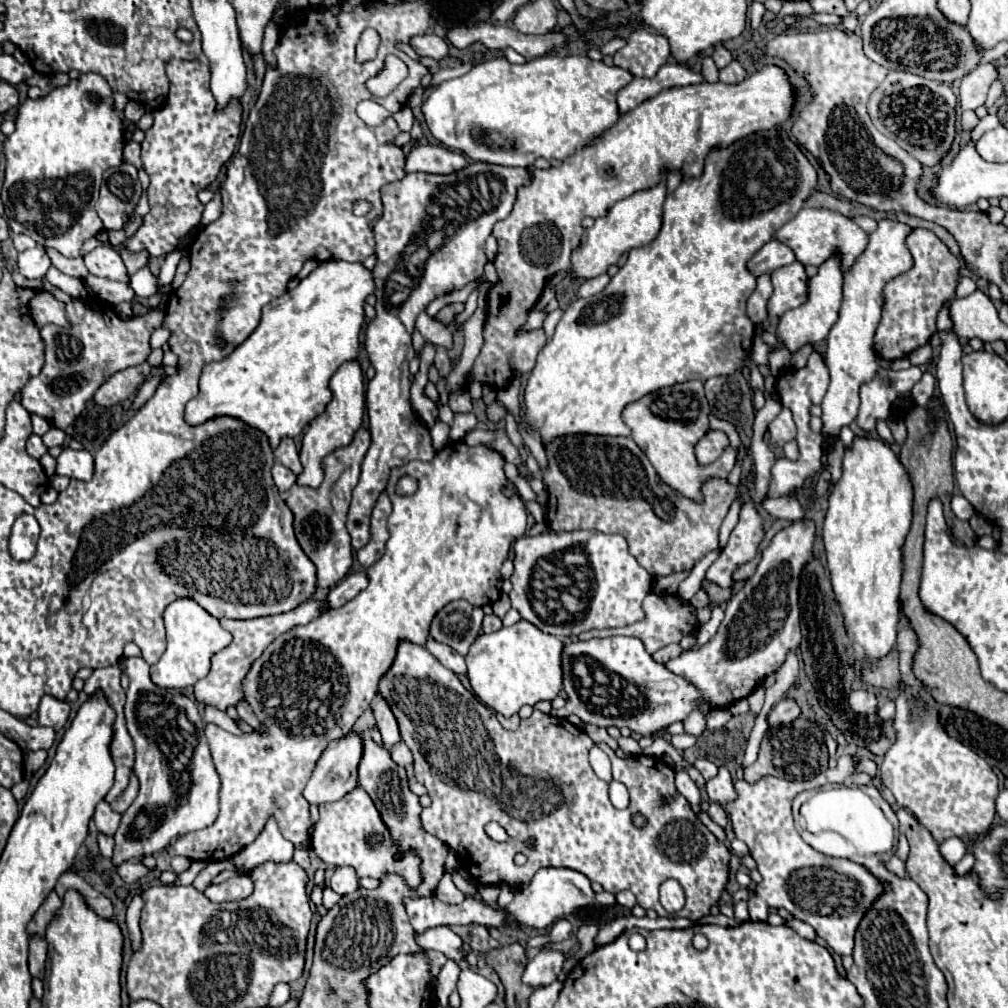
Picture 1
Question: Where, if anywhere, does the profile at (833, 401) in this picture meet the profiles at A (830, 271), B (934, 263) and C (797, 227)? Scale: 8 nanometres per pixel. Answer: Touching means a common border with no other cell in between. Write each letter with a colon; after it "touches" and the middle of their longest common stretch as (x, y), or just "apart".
A: touches (840, 306)
B: touches (886, 283)
C: touches (859, 255)

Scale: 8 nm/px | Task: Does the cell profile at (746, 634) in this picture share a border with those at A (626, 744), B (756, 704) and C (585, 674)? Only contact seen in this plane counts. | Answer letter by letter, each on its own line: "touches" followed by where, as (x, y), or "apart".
A: apart
B: touches (752, 690)
C: touches (685, 680)

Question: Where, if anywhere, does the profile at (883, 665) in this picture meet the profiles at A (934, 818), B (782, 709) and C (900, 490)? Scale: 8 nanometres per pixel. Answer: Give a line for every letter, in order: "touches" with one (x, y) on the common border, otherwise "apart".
A: touches (897, 666)
B: apart
C: touches (881, 657)

